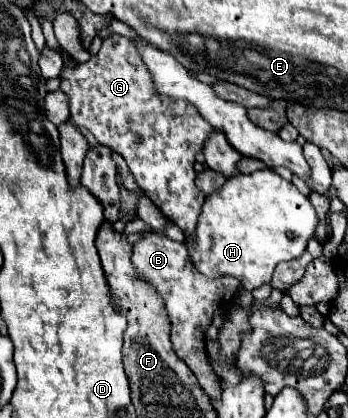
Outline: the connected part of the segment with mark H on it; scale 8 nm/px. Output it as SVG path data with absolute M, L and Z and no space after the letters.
M273 169L253 175L235 175L205 199L197 221L195 243L187 241L193 265L207 277L233 275L247 291L271 283L271 275L281 261L303 255L309 239L315 237L319 217L309 201L291 181L285 181Z

